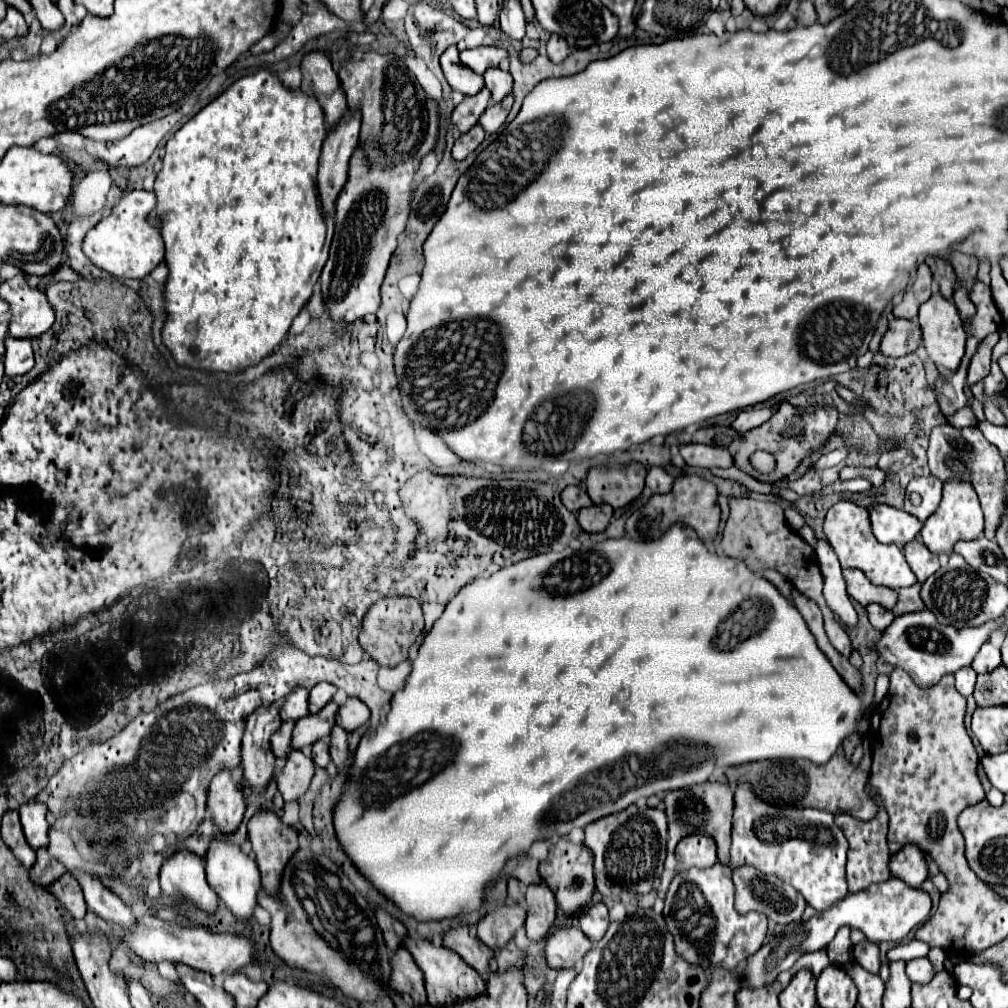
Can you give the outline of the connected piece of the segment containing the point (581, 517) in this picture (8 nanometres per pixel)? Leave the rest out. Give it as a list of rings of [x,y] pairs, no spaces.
[[[599,504],[579,510],[577,520],[585,532],[605,532],[611,516],[613,516],[613,508],[609,504]]]

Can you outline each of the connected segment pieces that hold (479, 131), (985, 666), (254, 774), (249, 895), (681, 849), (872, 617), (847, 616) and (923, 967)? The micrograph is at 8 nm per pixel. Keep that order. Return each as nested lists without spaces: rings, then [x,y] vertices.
[[[475,124],[469,132],[461,134],[455,140],[455,144],[453,144],[453,158],[455,160],[465,160],[483,142],[483,138],[485,138],[485,130],[479,124]]]
[[[985,642],[985,646],[981,646],[981,650],[979,650],[979,654],[977,654],[977,658],[973,660],[971,666],[977,674],[991,672],[993,668],[1001,666],[1001,652],[993,644]]]
[[[277,704],[267,708],[261,706],[247,720],[247,730],[241,748],[241,786],[249,788],[255,794],[265,792],[269,780],[273,778],[275,756],[271,752],[269,738],[273,732],[279,730],[279,726],[281,718]]]
[[[225,838],[213,840],[209,854],[205,858],[205,870],[207,870],[207,882],[209,886],[217,892],[217,896],[221,898],[221,902],[231,910],[231,914],[239,920],[245,922],[253,916],[257,902],[257,894],[261,888],[261,878],[259,878],[259,868],[255,864],[255,860],[247,854],[241,852],[241,848],[237,848],[235,844],[231,844]]]
[[[691,834],[683,838],[675,848],[675,858],[679,862],[679,872],[685,872],[693,866],[697,868],[711,868],[717,864],[715,842],[703,834]]]
[[[869,604],[867,606],[867,614],[869,614],[869,622],[871,622],[871,626],[875,628],[875,630],[885,630],[891,622],[893,622],[893,612],[891,610],[885,610],[883,606],[879,606],[879,604]]]
[[[821,538],[821,540],[817,540],[815,552],[817,552],[817,560],[821,566],[821,574],[823,574],[823,596],[829,604],[829,608],[833,610],[833,614],[839,616],[839,620],[843,624],[855,626],[857,612],[849,600],[846,583],[841,574],[841,566],[839,566],[839,558],[837,558],[833,546],[825,538]]]
[[[919,958],[919,960],[909,960],[907,962],[907,976],[911,982],[917,984],[927,984],[933,978],[933,966],[927,958]]]

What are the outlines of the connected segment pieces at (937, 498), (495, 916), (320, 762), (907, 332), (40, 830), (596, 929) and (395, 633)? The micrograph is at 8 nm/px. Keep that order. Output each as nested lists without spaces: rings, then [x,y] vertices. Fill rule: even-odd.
[[[933,476],[911,480],[905,494],[905,512],[925,522],[941,502],[941,486],[943,482]]]
[[[517,904],[505,906],[501,910],[493,910],[479,920],[477,938],[489,948],[497,950],[515,938],[517,930],[525,924],[525,916],[527,916],[525,910],[519,908]]]
[[[317,740],[315,744],[313,744],[313,754],[311,754],[311,758],[313,758],[313,762],[317,764],[317,766],[321,766],[321,768],[325,768],[327,764],[329,764],[329,744],[325,742],[325,740]]]
[[[891,318],[889,330],[881,340],[881,352],[891,358],[901,358],[921,346],[921,328],[915,320]]]
[[[27,802],[19,808],[19,816],[21,816],[21,826],[23,826],[23,834],[27,844],[37,850],[47,846],[47,830],[49,830],[49,822],[47,822],[47,806],[43,802]]]
[[[593,904],[591,908],[587,908],[579,918],[577,918],[577,926],[587,934],[589,940],[599,942],[607,928],[609,928],[609,910],[607,906],[601,904]]]
[[[387,596],[377,600],[365,614],[361,622],[361,632],[359,632],[359,644],[361,648],[379,664],[379,666],[389,666],[395,668],[399,662],[407,660],[409,646],[413,640],[423,632],[423,612],[421,604],[415,598],[407,596]]]

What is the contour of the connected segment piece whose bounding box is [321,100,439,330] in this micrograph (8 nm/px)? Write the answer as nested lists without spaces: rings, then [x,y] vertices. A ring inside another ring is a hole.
[[[429,100],[427,110],[429,110],[429,134],[421,144],[419,152],[407,162],[401,162],[393,168],[371,166],[369,160],[363,156],[365,152],[361,148],[357,148],[351,158],[349,180],[337,198],[335,236],[331,242],[329,260],[321,272],[323,302],[337,330],[355,322],[357,318],[363,318],[365,314],[377,312],[379,308],[381,302],[379,288],[385,278],[391,254],[397,248],[397,238],[405,230],[405,222],[409,216],[413,174],[417,172],[421,158],[435,146],[435,130],[439,126],[435,102]]]

